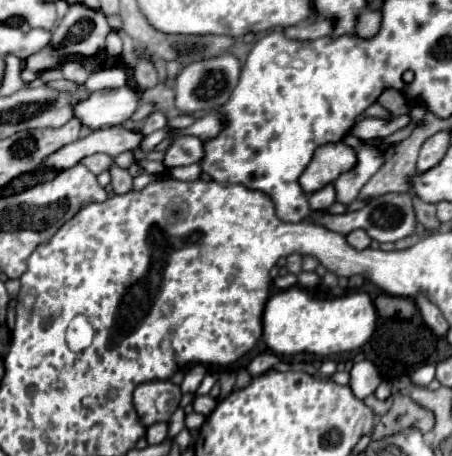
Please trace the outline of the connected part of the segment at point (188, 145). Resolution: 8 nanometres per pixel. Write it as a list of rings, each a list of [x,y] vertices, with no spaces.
[[[181,136],[173,140],[173,146],[169,146],[169,150],[165,152],[163,164],[167,168],[193,164],[201,160],[201,154],[203,154],[203,142],[197,136]]]

